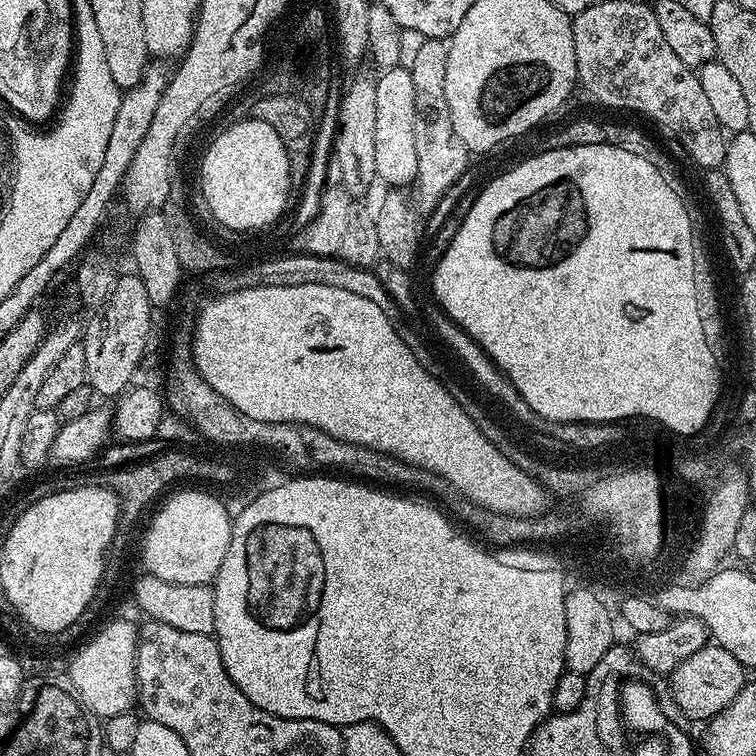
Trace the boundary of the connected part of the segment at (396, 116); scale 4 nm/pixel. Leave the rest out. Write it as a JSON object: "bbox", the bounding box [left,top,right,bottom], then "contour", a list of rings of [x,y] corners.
{"bbox":[374,68,418,190],"contour":[[[389,68],[379,75],[375,77],[374,94],[374,103],[378,110],[374,125],[376,174],[393,189],[404,190],[415,181],[418,174],[418,145],[414,142],[414,82],[406,68]]]}

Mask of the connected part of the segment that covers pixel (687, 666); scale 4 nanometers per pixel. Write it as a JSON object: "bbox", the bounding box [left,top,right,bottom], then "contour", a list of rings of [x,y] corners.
{"bbox":[670,642,746,722],"contour":[[[708,642],[704,648],[690,655],[690,658],[686,658],[671,673],[670,685],[674,701],[677,702],[686,720],[707,722],[722,710],[726,710],[726,706],[730,706],[734,698],[738,698],[746,683],[744,676],[746,676],[746,669],[742,662],[718,643]]]}

